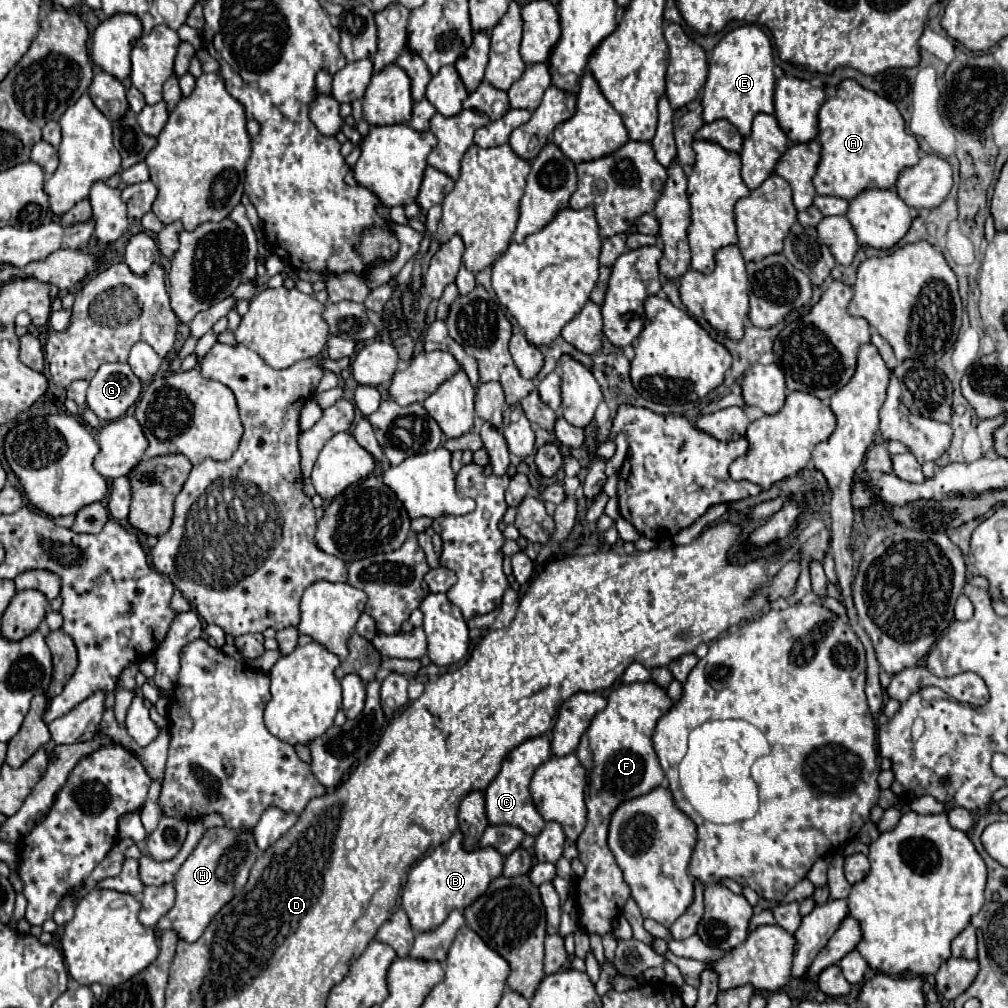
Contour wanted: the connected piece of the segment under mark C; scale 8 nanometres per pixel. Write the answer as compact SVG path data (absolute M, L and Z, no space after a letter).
M538 736L538 738L530 738L526 742L522 742L520 746L516 746L504 760L498 776L492 780L492 784L486 788L484 792L484 800L486 800L486 816L488 816L488 824L492 826L500 826L500 824L508 824L508 826L516 826L520 830L524 830L530 836L540 834L540 830L544 828L544 818L538 814L530 792L528 792L528 784L530 778L534 774L534 770L544 764L550 758L550 740L546 736Z

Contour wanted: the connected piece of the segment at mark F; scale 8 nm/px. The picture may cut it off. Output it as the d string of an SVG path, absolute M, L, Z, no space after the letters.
M646 682L646 684L624 684L608 696L608 706L594 716L590 724L590 752L594 768L588 776L588 824L576 840L578 858L586 866L582 878L576 880L576 904L580 908L578 924L586 934L604 936L612 930L612 920L622 914L626 900L630 898L628 884L622 878L612 850L608 848L608 822L612 810L630 798L648 794L650 790L664 784L664 772L652 746L652 732L660 716L672 708L672 700L666 690Z

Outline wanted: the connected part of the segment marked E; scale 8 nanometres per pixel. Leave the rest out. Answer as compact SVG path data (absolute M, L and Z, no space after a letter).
M754 24L734 28L728 32L716 48L710 52L708 80L702 90L704 122L714 122L724 118L732 122L742 138L752 132L752 120L756 114L774 114L774 60L772 44L768 36Z

